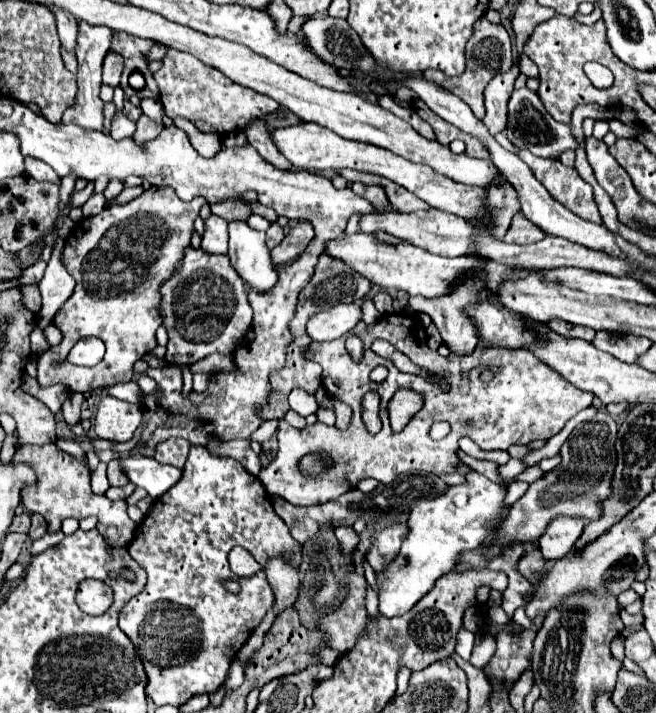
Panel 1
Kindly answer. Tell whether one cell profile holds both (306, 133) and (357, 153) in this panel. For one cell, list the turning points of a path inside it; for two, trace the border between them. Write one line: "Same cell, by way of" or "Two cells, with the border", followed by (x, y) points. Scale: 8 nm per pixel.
Same cell, by way of (331, 143)

